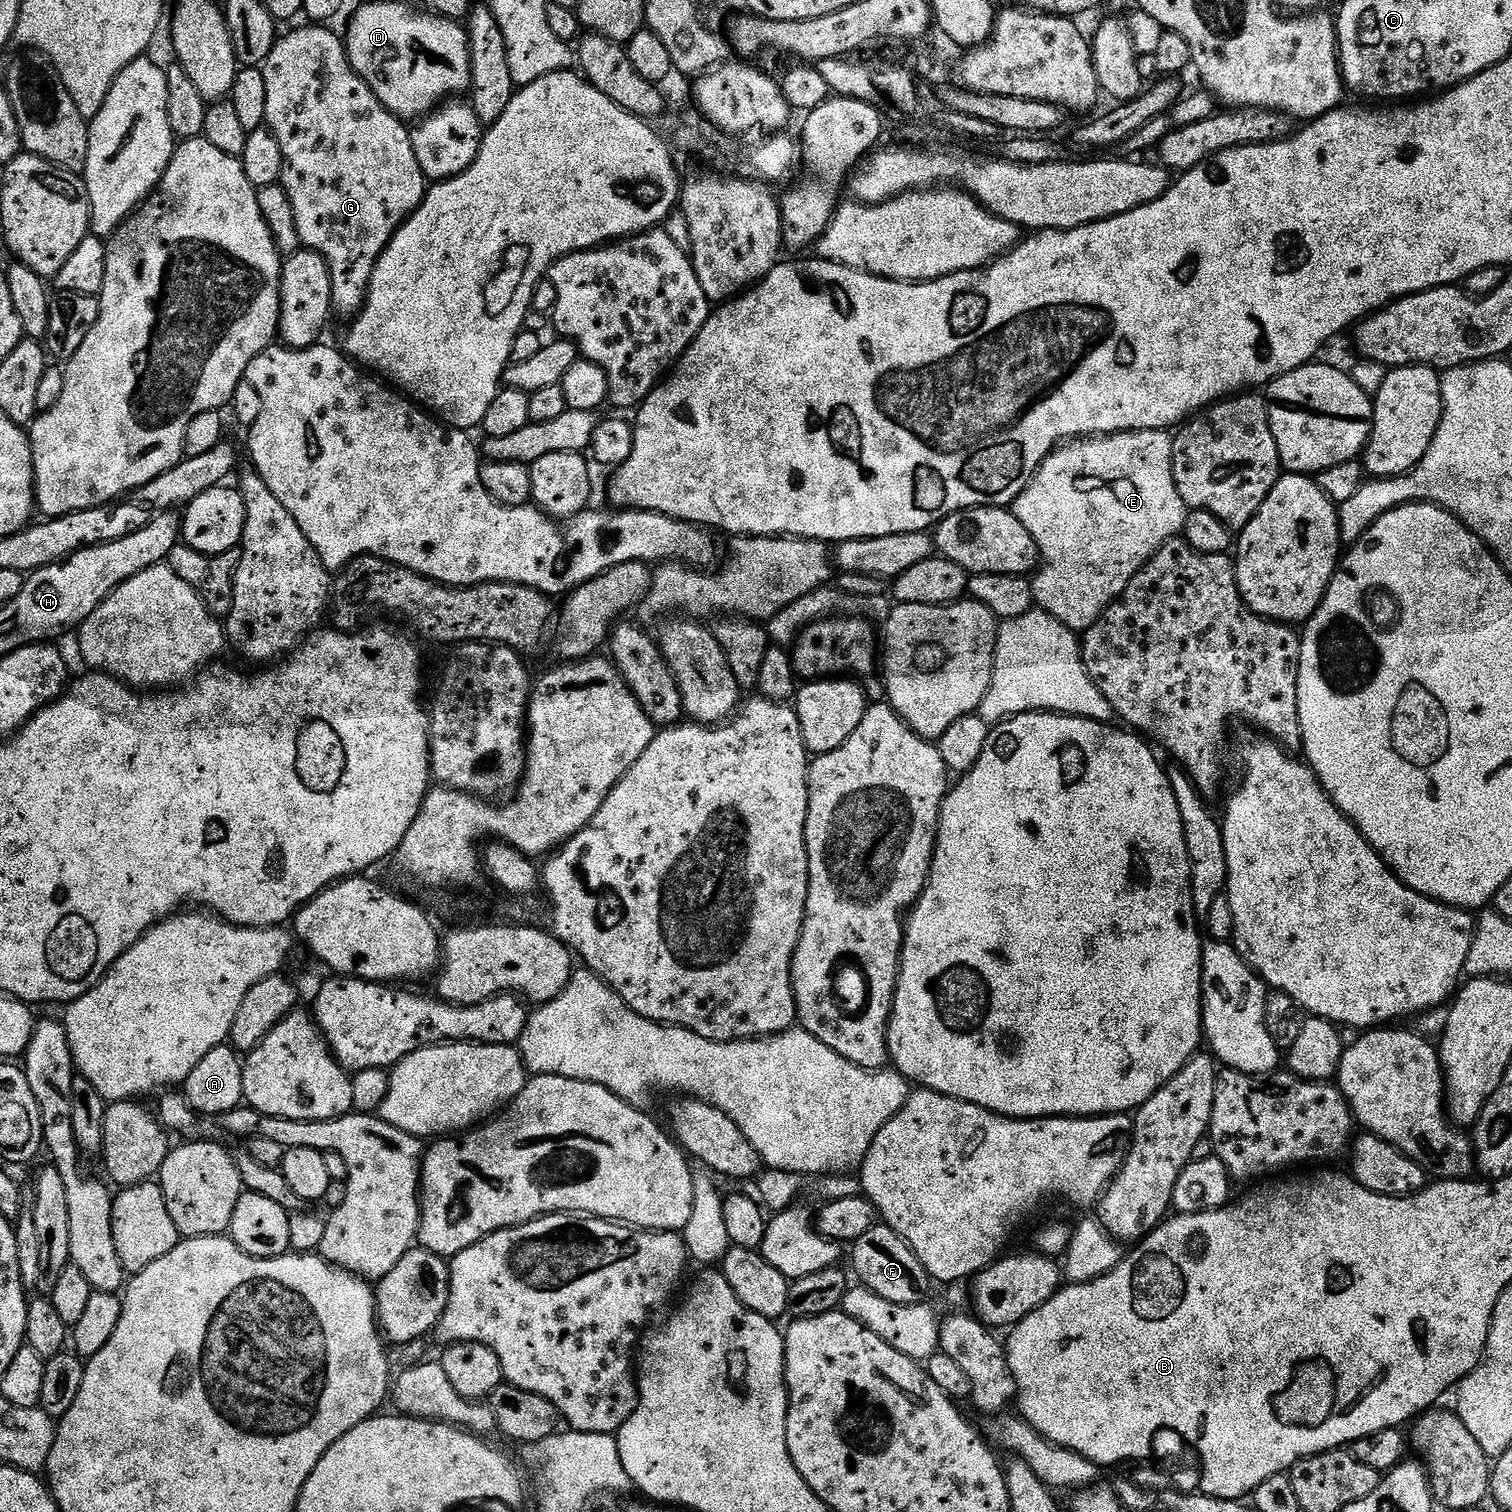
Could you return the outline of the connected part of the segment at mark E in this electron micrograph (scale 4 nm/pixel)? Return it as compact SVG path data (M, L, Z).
M1167 431L1159 432L1114 432L1102 436L1091 438L1077 438L1063 446L1057 447L1055 452L1050 453L1042 463L1039 470L1034 474L1034 478L1018 494L1018 498L1011 504L1010 511L1030 530L1030 538L1034 538L1036 549L1040 551L1042 563L1038 571L1031 577L1032 599L1038 605L1039 611L1048 612L1058 622L1062 622L1074 633L1083 634L1102 613L1112 605L1130 586L1130 578L1138 574L1140 567L1151 558L1167 540L1177 539L1183 533L1184 520L1188 517L1189 509L1186 507L1182 494L1178 494L1178 486L1174 482L1172 473L1172 442L1173 437Z

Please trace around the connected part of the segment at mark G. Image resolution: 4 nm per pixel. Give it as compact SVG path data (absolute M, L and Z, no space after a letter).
M308 26L312 28L296 28L277 39L272 47L272 53L264 59L263 70L266 78L266 114L264 124L278 138L278 146L282 146L282 158L284 169L280 175L280 185L286 190L290 198L290 206L294 206L294 222L298 225L298 238L301 245L307 251L319 252L328 263L328 269L332 275L332 306L338 313L349 312L355 314L364 307L364 298L368 294L368 284L372 281L372 271L378 262L378 258L386 250L386 246L392 240L392 235L404 225L404 221L424 200L426 191L426 177L422 166L418 166L418 158L414 154L412 134L409 125L400 117L378 102L378 98L366 86L366 82L352 69L352 63L348 61L348 50L343 39L340 40L328 29L328 26Z

